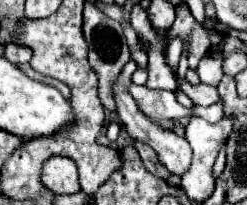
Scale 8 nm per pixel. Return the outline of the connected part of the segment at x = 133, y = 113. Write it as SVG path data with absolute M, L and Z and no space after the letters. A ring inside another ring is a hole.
M130 60L124 70L120 72L116 84L114 84L114 100L116 100L116 112L118 112L118 118L122 122L122 126L126 128L126 132L130 134L132 140L136 142L142 142L146 146L150 146L156 154L158 154L158 160L160 164L170 172L170 174L176 174L176 176L182 176L182 172L186 172L190 168L190 162L192 162L192 148L190 144L186 142L184 136L178 136L172 128L164 128L156 122L152 122L148 116L144 116L136 104L136 100L128 94L128 84L132 82L132 74L138 70L138 64L134 60Z

